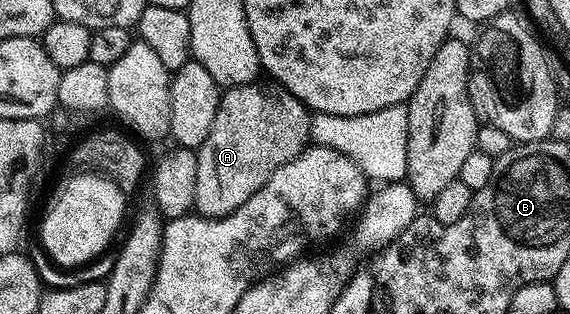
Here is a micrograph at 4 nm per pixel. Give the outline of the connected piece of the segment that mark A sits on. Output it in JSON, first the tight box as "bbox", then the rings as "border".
{"bbox":[194,82,312,219],"border":[[[267,82],[227,88],[220,96],[218,113],[214,113],[214,125],[210,125],[206,141],[196,151],[194,207],[209,219],[221,219],[246,205],[274,177],[274,169],[282,169],[309,146],[312,115],[308,108],[279,83]]]}

